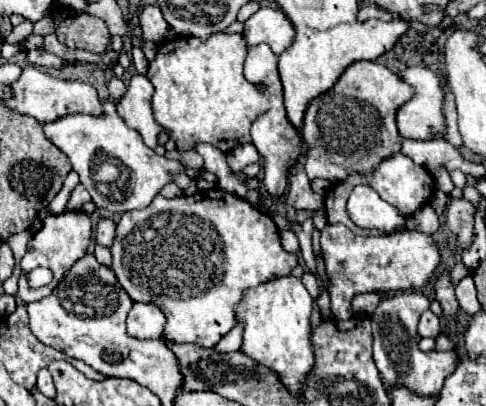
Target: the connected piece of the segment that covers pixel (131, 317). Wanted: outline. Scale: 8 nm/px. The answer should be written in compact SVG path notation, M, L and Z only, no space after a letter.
M135 303L127 315L127 333L137 339L161 339L165 315L151 303Z

